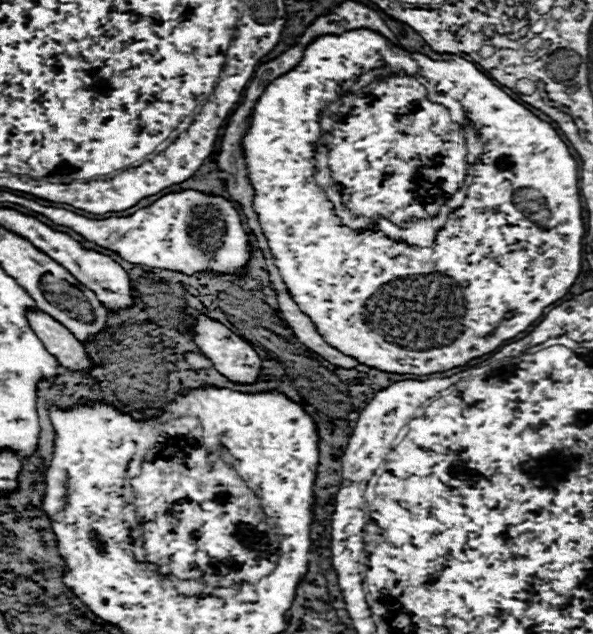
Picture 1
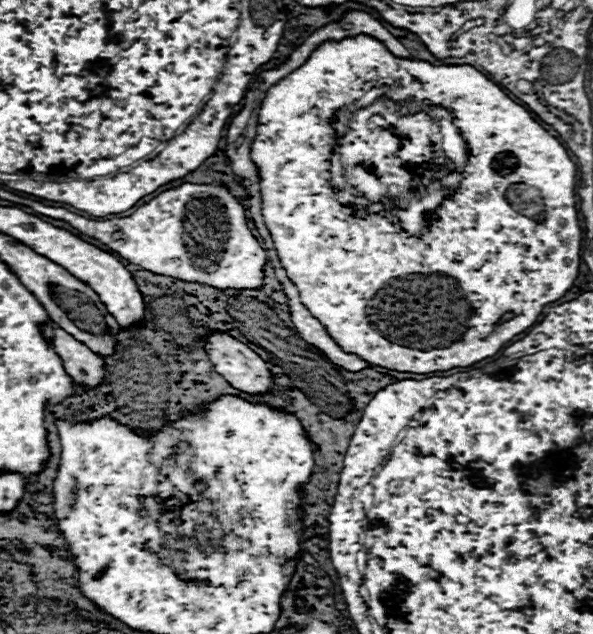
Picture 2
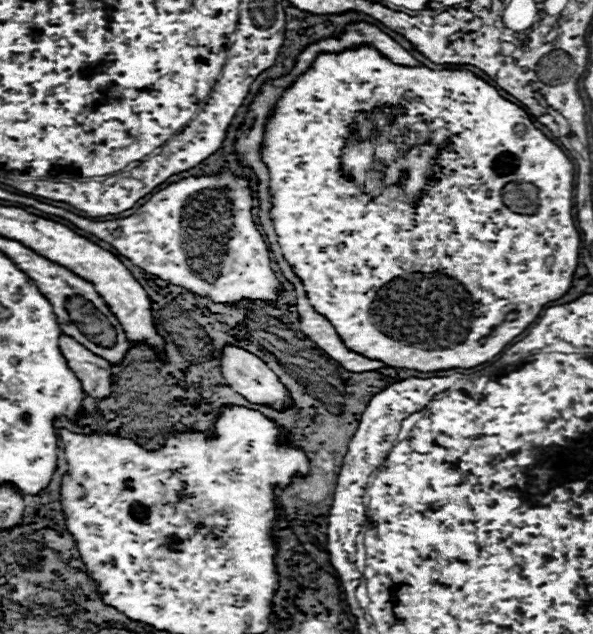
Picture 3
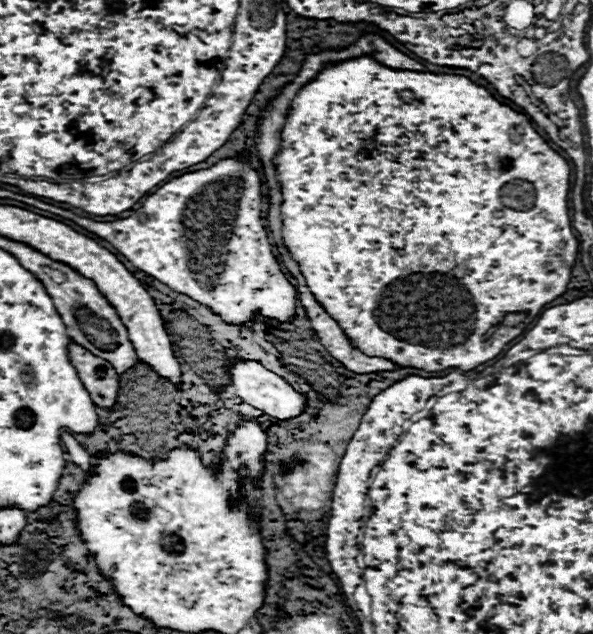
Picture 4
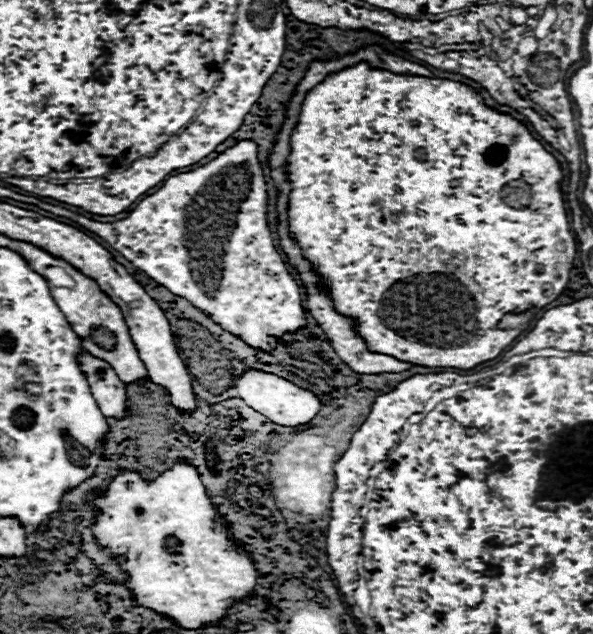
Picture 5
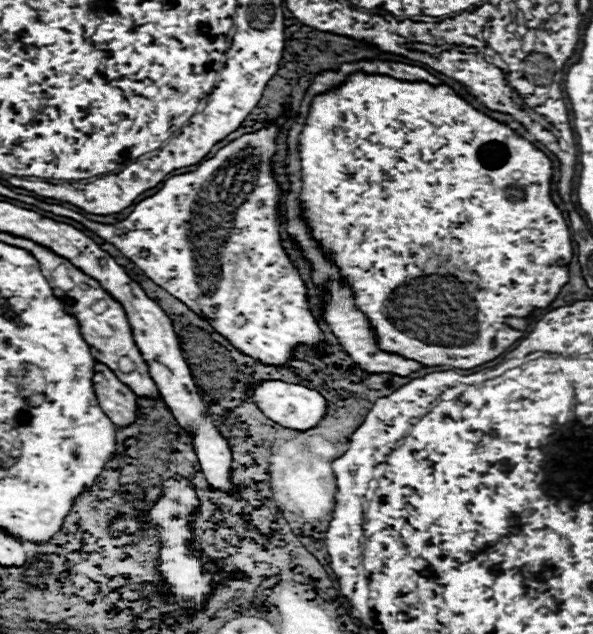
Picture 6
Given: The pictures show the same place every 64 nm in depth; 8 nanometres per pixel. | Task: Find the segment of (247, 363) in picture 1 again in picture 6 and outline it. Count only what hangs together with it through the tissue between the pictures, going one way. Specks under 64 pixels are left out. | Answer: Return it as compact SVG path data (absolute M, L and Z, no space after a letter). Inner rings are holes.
M260 380L254 388L248 388L248 394L252 394L252 402L264 412L266 418L292 430L314 428L326 412L326 400L316 390L298 384L288 384L280 380Z

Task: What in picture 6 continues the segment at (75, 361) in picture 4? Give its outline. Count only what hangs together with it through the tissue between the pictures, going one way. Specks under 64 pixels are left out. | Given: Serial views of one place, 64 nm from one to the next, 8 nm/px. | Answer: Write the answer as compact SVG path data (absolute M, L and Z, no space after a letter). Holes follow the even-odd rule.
M96 362L92 368L96 370L92 382L96 390L96 398L100 402L100 408L116 426L126 426L134 422L136 418L136 396L134 392L122 384L116 374L104 366L102 362Z

